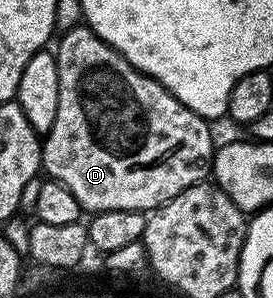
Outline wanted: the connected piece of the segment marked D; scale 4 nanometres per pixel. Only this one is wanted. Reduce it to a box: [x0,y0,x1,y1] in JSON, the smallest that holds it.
[41,23,217,215]

